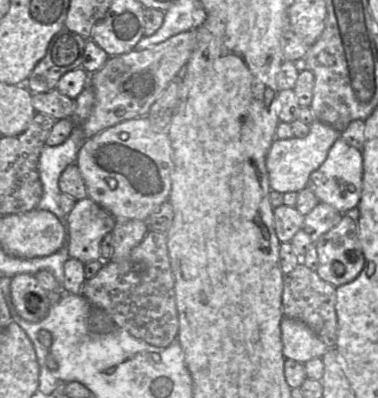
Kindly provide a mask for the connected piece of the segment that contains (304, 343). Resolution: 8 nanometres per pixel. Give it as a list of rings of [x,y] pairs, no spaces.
[[[283,317],[280,324],[283,355],[300,363],[321,358],[327,345],[304,322]]]

